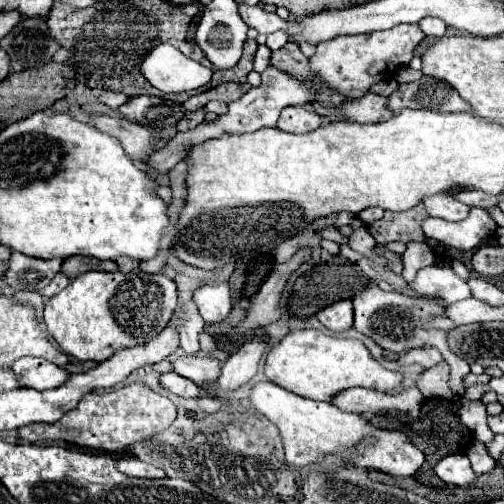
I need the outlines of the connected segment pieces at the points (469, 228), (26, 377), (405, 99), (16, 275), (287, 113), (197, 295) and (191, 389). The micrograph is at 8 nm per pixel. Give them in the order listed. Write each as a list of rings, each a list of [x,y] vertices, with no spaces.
[[[473,207],[467,219],[457,221],[457,223],[449,223],[435,217],[427,217],[423,223],[425,237],[445,243],[459,251],[471,251],[485,237],[495,233],[495,229],[497,229],[497,223],[481,207]]]
[[[39,357],[17,359],[13,363],[13,371],[19,375],[19,379],[25,387],[31,387],[37,391],[57,389],[71,377],[71,373],[65,371],[63,367],[57,367]]]
[[[433,77],[399,85],[397,91],[387,97],[387,107],[393,113],[405,107],[431,111],[471,111],[471,107],[457,95],[457,91]]]
[[[13,251],[9,259],[9,271],[5,273],[3,279],[17,291],[23,291],[23,289],[37,291],[45,287],[45,283],[49,283],[49,279],[53,279],[61,271],[61,263],[63,263],[61,259],[43,261],[43,259]]]
[[[285,107],[277,127],[287,133],[309,133],[323,125],[323,119],[309,107]]]
[[[227,283],[200,286],[193,292],[193,299],[205,323],[219,323],[231,313],[231,291]]]
[[[163,373],[161,375],[161,385],[181,397],[197,397],[199,395],[199,385],[177,375],[177,373]]]

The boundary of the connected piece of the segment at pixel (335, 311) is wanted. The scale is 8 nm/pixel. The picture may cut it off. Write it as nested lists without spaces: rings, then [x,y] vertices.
[[[339,299],[317,313],[317,319],[331,331],[341,333],[353,325],[353,305],[351,299]]]

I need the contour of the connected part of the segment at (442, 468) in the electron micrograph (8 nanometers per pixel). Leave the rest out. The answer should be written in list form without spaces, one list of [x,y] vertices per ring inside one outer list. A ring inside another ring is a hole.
[[[447,455],[435,465],[435,473],[445,483],[457,487],[469,487],[477,479],[477,473],[473,471],[467,455]]]

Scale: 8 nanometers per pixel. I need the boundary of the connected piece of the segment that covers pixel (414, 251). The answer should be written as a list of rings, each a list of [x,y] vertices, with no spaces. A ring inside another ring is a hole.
[[[409,241],[411,245],[407,245],[407,251],[403,255],[403,279],[407,283],[411,283],[415,279],[415,273],[421,267],[433,265],[431,261],[431,249],[427,243],[423,241]]]

